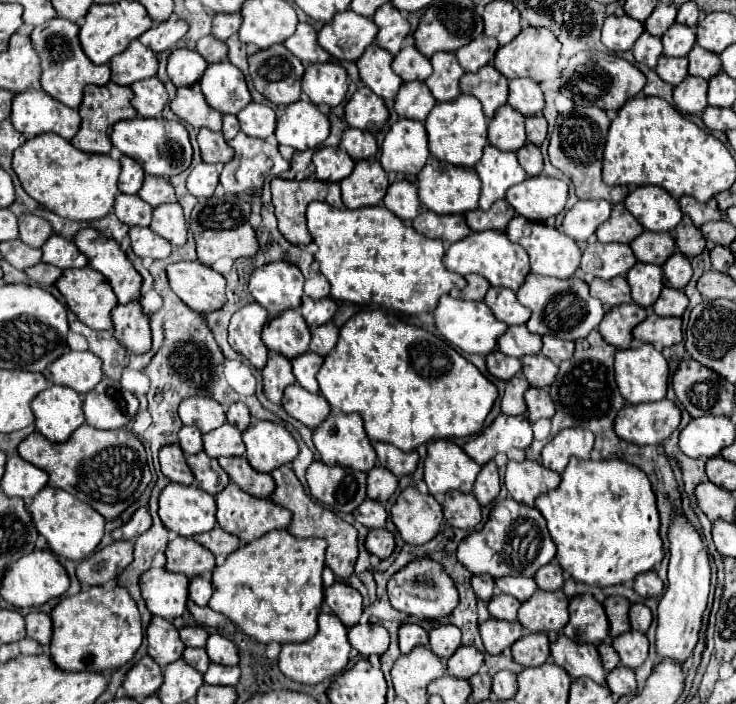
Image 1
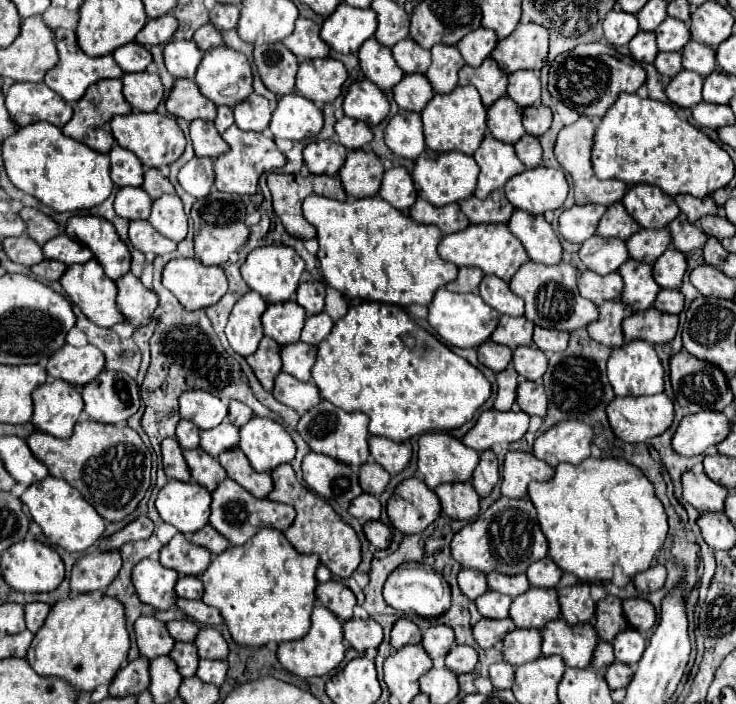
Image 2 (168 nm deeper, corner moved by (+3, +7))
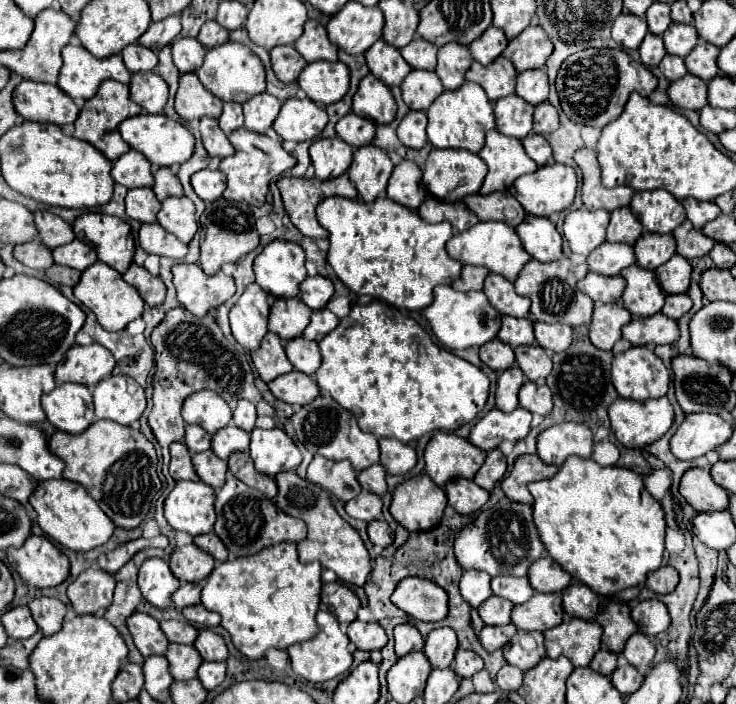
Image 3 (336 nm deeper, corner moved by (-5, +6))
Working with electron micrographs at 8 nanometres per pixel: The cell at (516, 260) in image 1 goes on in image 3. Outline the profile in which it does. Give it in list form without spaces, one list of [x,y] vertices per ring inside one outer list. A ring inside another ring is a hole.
[[[479,222],[479,224],[475,224],[475,228],[455,234],[447,242],[447,252],[451,258],[459,260],[461,264],[485,266],[489,272],[501,274],[511,282],[515,282],[521,268],[527,264],[527,260],[531,260],[531,254],[527,254],[527,250],[523,248],[515,228],[511,228],[509,224],[503,224],[503,222]]]

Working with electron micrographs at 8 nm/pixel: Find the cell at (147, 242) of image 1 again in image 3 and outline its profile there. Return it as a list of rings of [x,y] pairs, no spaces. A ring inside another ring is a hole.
[[[157,222],[141,224],[139,244],[147,254],[167,256],[167,258],[175,258],[175,260],[181,260],[187,254],[187,246],[183,242],[179,242],[173,234],[165,232]]]

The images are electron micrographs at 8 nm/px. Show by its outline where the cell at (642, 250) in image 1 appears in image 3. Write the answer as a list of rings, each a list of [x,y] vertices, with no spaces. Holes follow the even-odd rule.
[[[645,232],[635,242],[637,264],[647,270],[655,270],[665,264],[675,254],[675,238],[671,234],[651,234]]]

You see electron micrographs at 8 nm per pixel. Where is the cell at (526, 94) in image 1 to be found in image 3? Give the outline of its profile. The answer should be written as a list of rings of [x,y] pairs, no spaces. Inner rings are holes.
[[[525,70],[517,76],[517,96],[521,96],[525,102],[537,106],[547,100],[549,94],[549,82],[545,70]]]

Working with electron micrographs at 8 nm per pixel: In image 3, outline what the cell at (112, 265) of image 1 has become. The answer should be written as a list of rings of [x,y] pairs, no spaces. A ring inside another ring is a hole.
[[[87,212],[75,220],[73,230],[77,238],[95,248],[101,262],[115,268],[117,272],[123,274],[133,262],[135,240],[127,222],[109,214]]]

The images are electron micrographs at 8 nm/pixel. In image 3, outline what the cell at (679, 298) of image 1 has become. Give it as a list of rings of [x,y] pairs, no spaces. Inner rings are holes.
[[[669,294],[663,306],[663,314],[671,320],[679,320],[685,312],[689,312],[693,306],[691,298],[687,294]]]

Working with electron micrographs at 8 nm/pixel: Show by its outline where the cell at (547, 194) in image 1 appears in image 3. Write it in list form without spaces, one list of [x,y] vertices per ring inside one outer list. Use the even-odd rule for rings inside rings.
[[[549,162],[533,174],[523,174],[513,184],[513,196],[527,214],[551,216],[573,204],[577,192],[577,174],[571,166]]]

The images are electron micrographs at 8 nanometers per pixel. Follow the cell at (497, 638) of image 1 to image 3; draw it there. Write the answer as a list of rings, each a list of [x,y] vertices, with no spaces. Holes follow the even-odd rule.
[[[507,624],[507,626],[483,626],[483,630],[479,632],[479,642],[483,644],[483,648],[487,652],[493,652],[493,650],[503,648],[513,638],[515,632],[517,632],[517,628],[513,624]]]

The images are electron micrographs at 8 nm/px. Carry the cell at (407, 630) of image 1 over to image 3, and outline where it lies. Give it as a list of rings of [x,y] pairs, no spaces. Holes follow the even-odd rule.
[[[401,624],[401,626],[395,626],[395,654],[401,658],[409,652],[415,652],[415,650],[423,650],[423,638],[419,634],[419,630],[411,624]]]

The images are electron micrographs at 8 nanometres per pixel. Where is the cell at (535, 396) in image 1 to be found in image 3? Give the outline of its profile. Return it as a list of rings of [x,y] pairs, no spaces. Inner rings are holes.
[[[527,380],[523,382],[523,388],[519,390],[519,404],[533,414],[547,416],[553,408],[553,396],[551,396],[551,390],[543,382]]]

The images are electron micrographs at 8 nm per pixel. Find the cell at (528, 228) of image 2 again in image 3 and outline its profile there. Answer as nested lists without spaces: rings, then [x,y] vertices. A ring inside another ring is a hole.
[[[527,214],[523,224],[519,224],[517,234],[525,250],[539,262],[553,262],[563,256],[561,252],[561,234],[551,224],[549,218]]]

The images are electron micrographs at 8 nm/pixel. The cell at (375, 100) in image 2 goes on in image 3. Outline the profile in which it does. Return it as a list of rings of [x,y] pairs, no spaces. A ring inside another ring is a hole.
[[[367,74],[353,96],[353,112],[375,124],[389,124],[395,118],[397,104],[391,90],[373,74]]]

